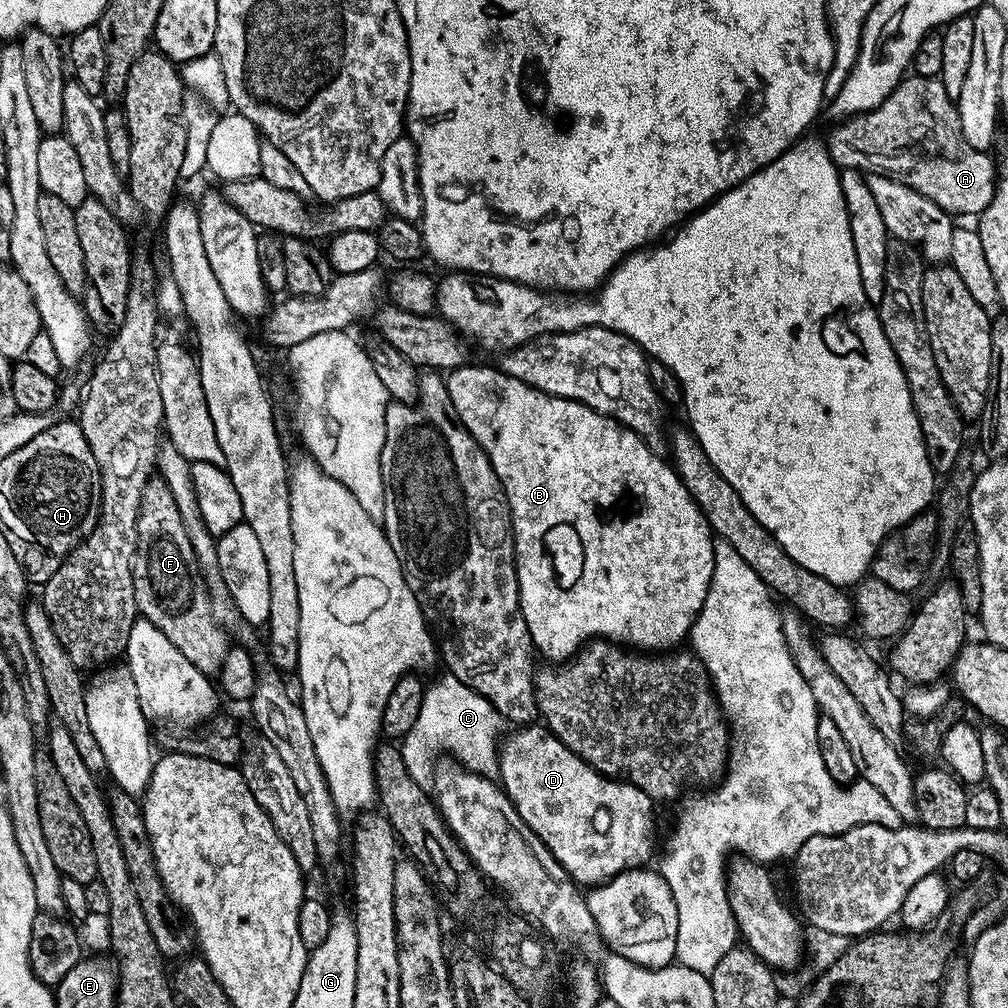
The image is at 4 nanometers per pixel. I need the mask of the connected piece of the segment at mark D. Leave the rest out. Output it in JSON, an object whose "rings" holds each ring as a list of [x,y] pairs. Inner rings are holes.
{"rings":[[[537,722],[523,725],[513,729],[504,739],[500,746],[498,754],[498,763],[500,762],[500,784],[504,792],[511,801],[515,815],[518,814],[523,822],[536,833],[543,844],[551,851],[554,857],[563,864],[565,869],[570,870],[573,879],[580,883],[584,882],[587,886],[596,883],[604,883],[611,880],[618,873],[628,870],[636,870],[641,867],[640,862],[644,861],[650,854],[650,842],[646,839],[648,833],[654,826],[654,803],[644,790],[638,786],[601,775],[579,755],[575,754],[567,744],[557,739],[555,735],[549,732],[548,728]],[[590,791],[590,806],[583,806],[584,796]],[[608,811],[630,812],[620,836],[614,836],[610,840],[610,849],[595,856],[594,864],[587,862],[588,851],[596,840],[591,835],[592,830],[588,824],[592,817],[593,826],[600,832],[607,830],[606,823],[610,820]]]}

